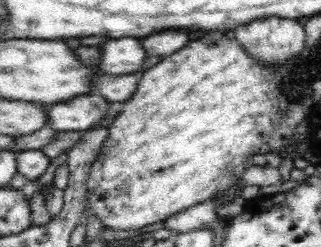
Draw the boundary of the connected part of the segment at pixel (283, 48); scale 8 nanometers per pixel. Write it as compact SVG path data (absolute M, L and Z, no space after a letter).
M255 19L243 23L235 30L237 41L259 62L272 62L282 66L290 58L298 58L305 44L304 23L298 19Z

